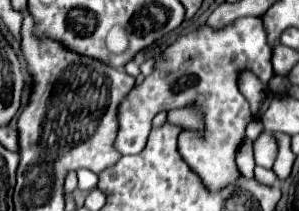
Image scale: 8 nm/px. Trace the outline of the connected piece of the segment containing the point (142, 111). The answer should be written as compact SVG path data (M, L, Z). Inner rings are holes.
M259 17L237 19L233 25L221 31L213 31L203 25L197 31L179 37L161 53L155 73L145 77L139 87L133 87L121 105L121 131L117 135L117 149L123 155L141 153L151 131L151 121L159 111L165 111L165 107L199 103L205 109L207 129L191 139L193 159L185 159L185 163L201 177L209 191L221 191L233 185L241 177L235 165L235 153L245 137L247 125L253 121L251 105L241 95L237 81L243 71L251 71L261 83L269 85L269 81L275 77L271 57L273 49L269 47L267 31ZM181 93L187 95L185 103L181 103Z

